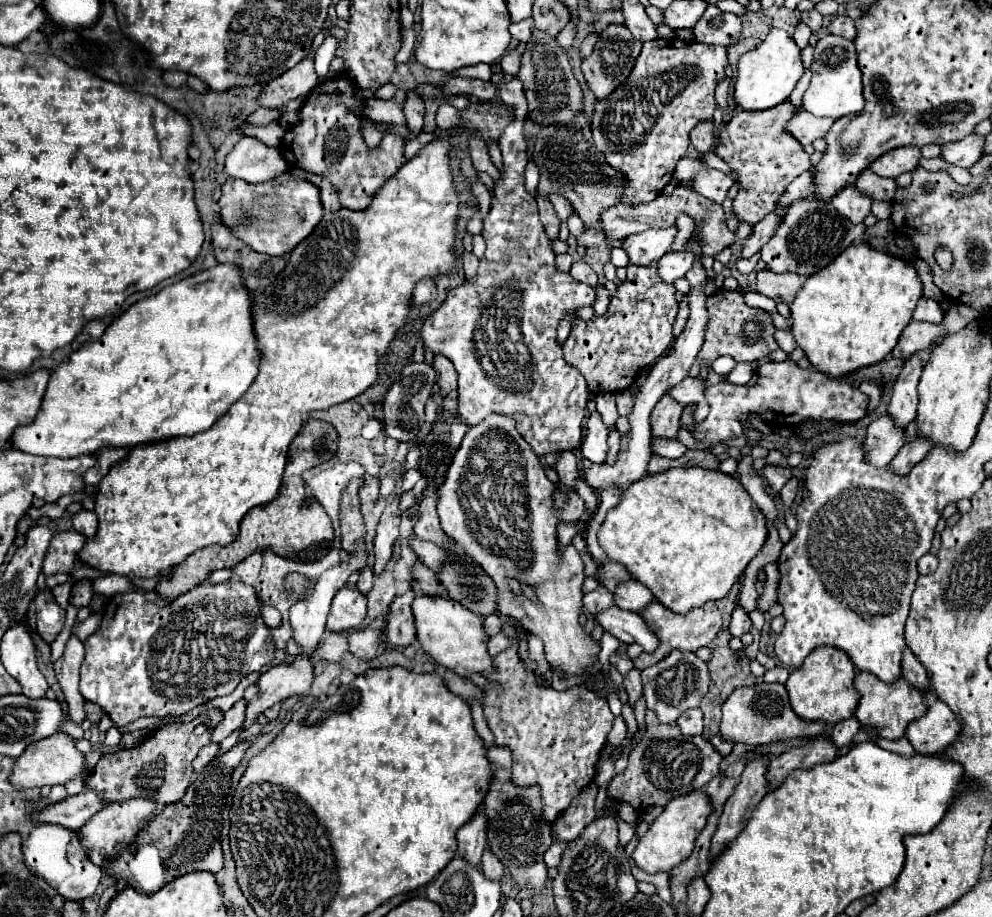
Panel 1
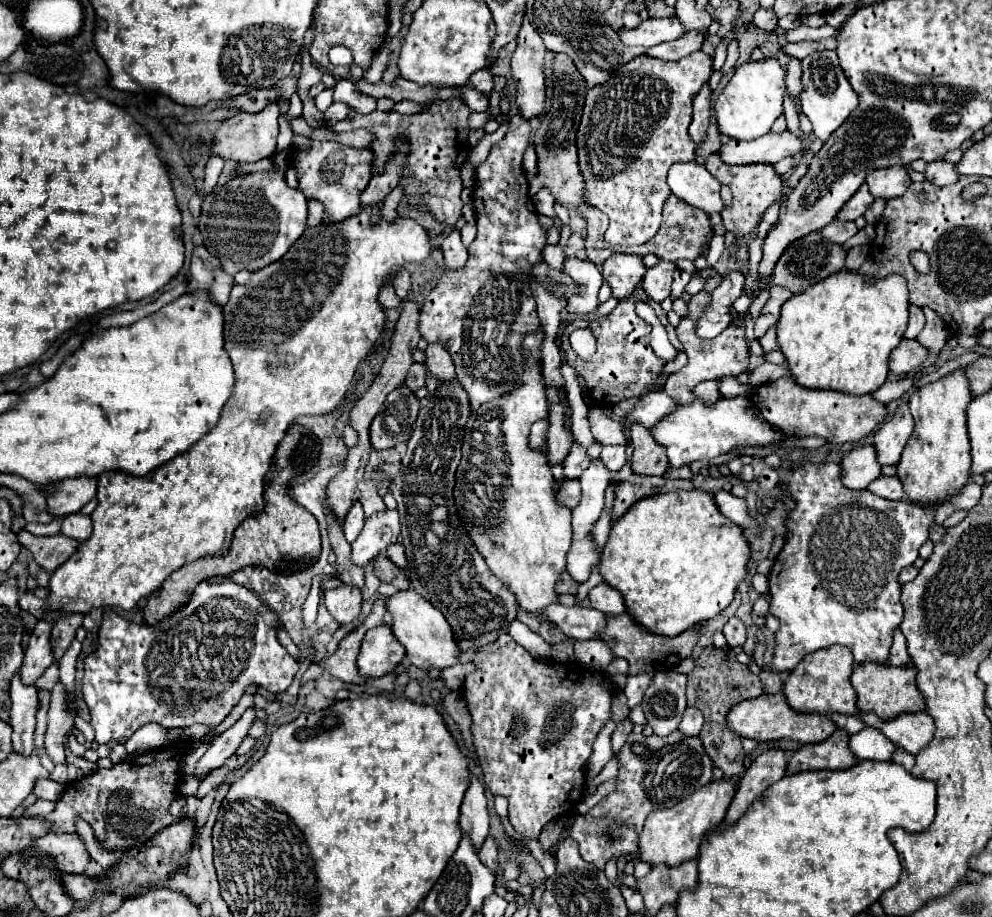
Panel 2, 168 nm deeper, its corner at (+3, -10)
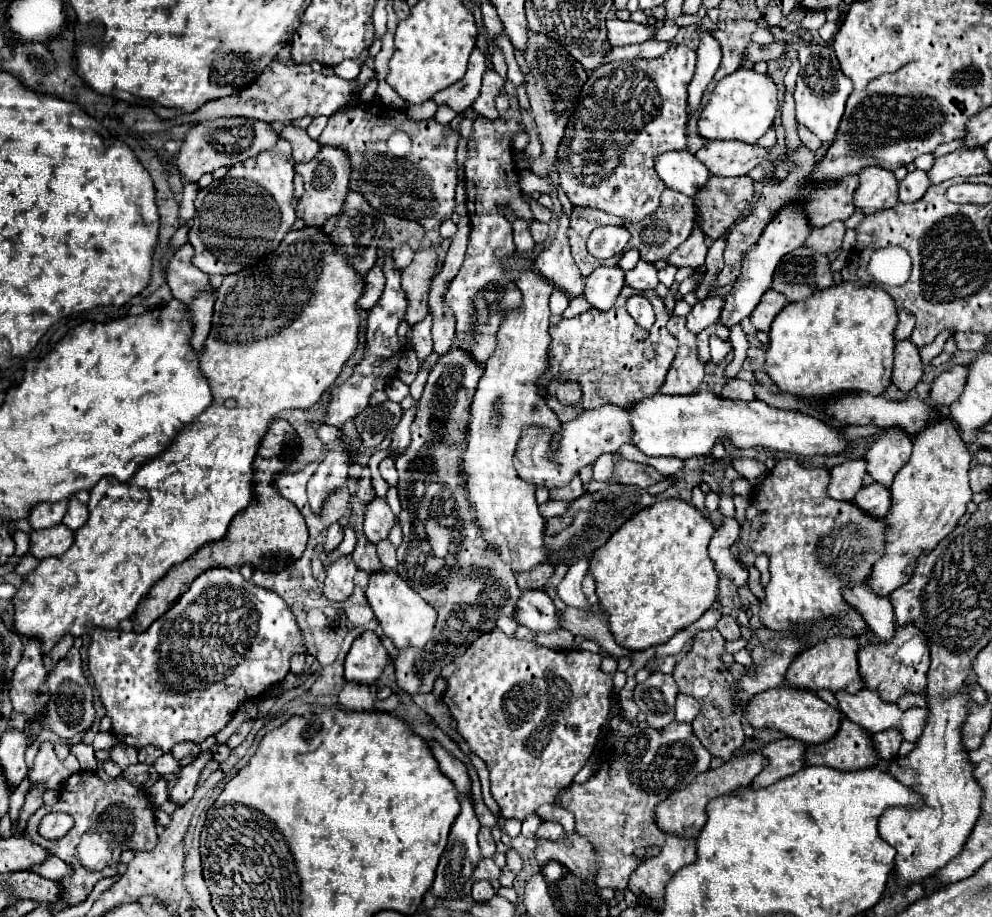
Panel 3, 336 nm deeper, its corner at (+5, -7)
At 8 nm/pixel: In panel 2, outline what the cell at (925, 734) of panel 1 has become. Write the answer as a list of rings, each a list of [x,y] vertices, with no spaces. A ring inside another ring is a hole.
[[[926,712],[898,716],[890,722],[880,722],[874,714],[862,714],[860,718],[866,726],[880,728],[882,734],[892,740],[892,744],[910,754],[918,754],[920,750],[924,750],[936,732],[932,716],[928,716]]]

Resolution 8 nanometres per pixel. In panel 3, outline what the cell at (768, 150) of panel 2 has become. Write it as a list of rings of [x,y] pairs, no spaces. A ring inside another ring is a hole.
[[[708,141],[696,157],[708,167],[710,175],[740,177],[764,163],[768,149],[758,145],[746,145],[742,141]]]

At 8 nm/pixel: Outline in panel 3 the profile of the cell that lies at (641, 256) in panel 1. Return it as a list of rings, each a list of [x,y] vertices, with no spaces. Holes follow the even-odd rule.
[[[598,267],[586,279],[586,293],[582,297],[600,311],[606,311],[614,305],[618,293],[624,287],[624,271],[618,267]]]

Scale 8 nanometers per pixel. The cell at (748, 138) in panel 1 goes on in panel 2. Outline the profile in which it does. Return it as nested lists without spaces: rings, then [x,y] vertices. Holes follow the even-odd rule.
[[[716,152],[706,158],[704,166],[714,178],[718,178],[722,184],[730,186],[732,196],[734,196],[732,206],[724,208],[720,214],[724,220],[724,228],[728,232],[732,232],[736,238],[754,236],[758,230],[758,224],[762,222],[764,212],[782,196],[782,190],[784,190],[782,176],[770,164],[744,164],[744,166],[732,168],[730,164],[724,164],[724,160],[720,160],[720,156],[716,156]]]

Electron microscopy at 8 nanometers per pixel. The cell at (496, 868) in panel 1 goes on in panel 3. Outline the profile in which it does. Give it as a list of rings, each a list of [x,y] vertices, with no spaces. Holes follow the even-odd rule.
[[[480,827],[480,833],[478,833],[478,843],[480,843],[480,851],[482,851],[482,857],[492,857],[496,853],[496,843],[490,835],[490,829],[488,827]]]

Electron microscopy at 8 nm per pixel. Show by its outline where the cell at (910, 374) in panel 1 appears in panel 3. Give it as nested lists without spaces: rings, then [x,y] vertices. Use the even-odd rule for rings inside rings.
[[[890,427],[866,455],[866,473],[872,475],[874,483],[890,489],[894,475],[908,461],[912,453],[912,441],[900,427]]]

